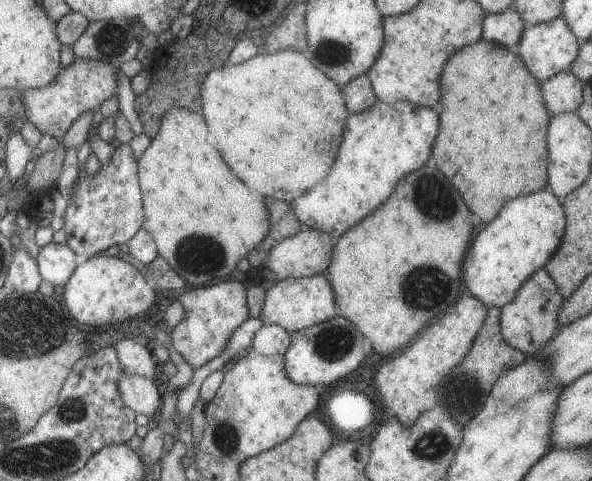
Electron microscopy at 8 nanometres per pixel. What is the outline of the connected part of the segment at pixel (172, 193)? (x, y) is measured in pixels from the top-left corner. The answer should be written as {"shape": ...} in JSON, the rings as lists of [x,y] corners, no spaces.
{"shape":[[[173,107],[138,160],[145,213],[142,227],[153,237],[158,254],[193,286],[225,280],[241,260],[259,248],[270,227],[261,194],[251,192],[229,170],[219,150],[209,144],[207,134],[209,128],[201,114]]]}

